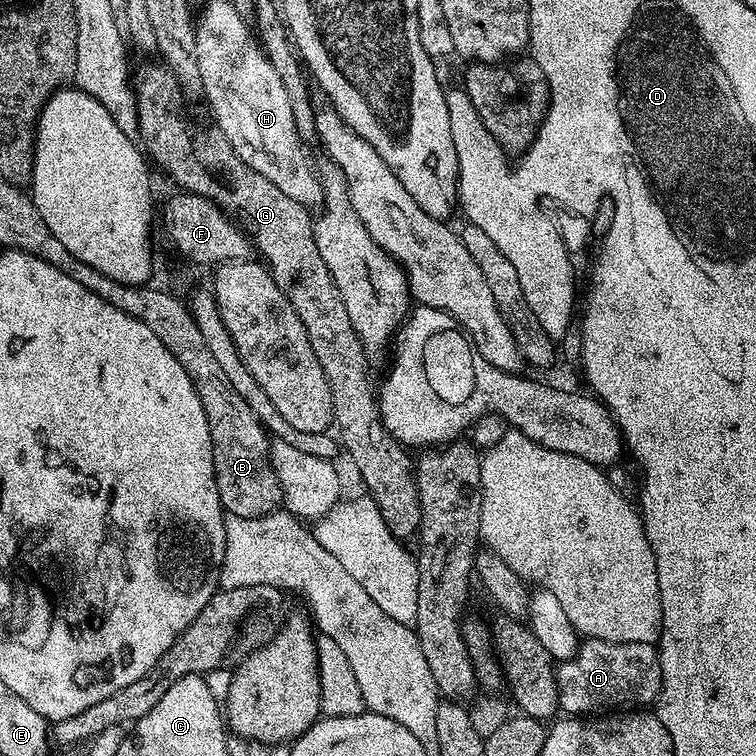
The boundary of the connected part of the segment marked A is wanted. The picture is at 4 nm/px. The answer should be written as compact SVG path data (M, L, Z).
M585 639L579 645L576 656L569 660L559 662L556 670L556 681L558 682L558 690L560 691L560 707L569 717L584 718L589 714L600 714L605 710L612 710L615 704L624 704L620 706L648 706L659 697L660 690L664 686L664 679L662 678L662 670L660 669L660 662L662 656L658 651L656 644L611 644L605 640L589 640Z

